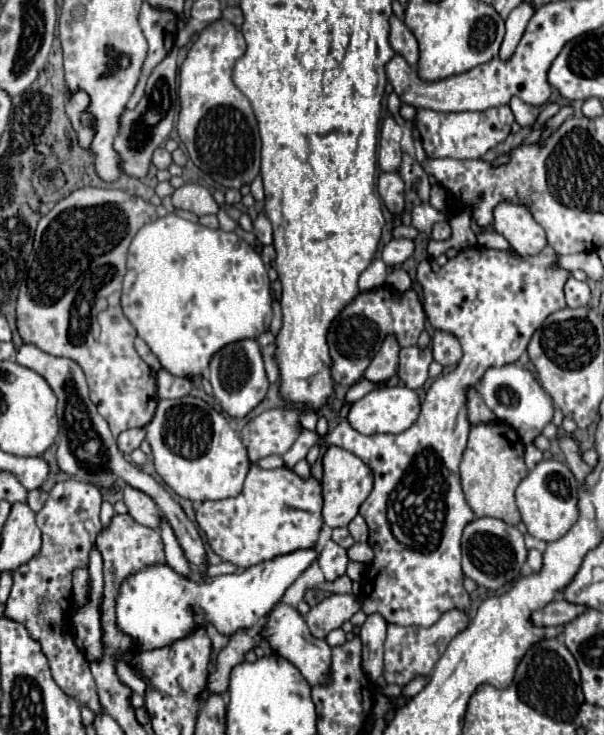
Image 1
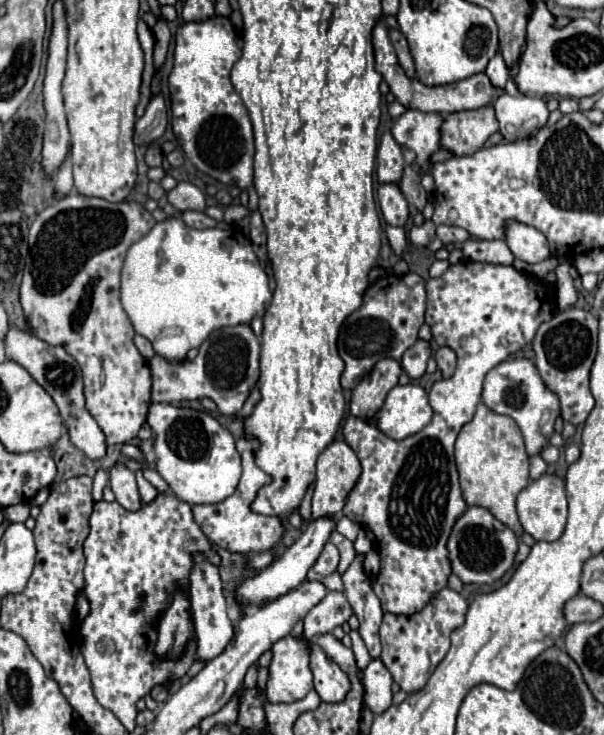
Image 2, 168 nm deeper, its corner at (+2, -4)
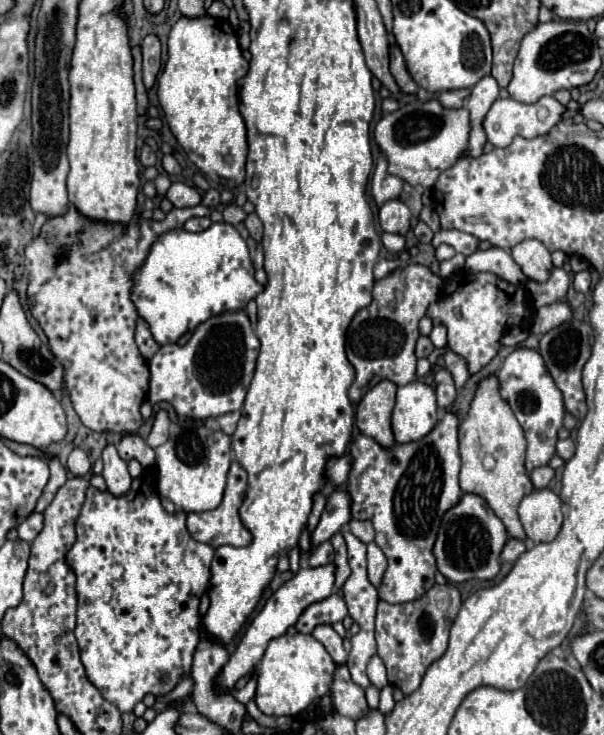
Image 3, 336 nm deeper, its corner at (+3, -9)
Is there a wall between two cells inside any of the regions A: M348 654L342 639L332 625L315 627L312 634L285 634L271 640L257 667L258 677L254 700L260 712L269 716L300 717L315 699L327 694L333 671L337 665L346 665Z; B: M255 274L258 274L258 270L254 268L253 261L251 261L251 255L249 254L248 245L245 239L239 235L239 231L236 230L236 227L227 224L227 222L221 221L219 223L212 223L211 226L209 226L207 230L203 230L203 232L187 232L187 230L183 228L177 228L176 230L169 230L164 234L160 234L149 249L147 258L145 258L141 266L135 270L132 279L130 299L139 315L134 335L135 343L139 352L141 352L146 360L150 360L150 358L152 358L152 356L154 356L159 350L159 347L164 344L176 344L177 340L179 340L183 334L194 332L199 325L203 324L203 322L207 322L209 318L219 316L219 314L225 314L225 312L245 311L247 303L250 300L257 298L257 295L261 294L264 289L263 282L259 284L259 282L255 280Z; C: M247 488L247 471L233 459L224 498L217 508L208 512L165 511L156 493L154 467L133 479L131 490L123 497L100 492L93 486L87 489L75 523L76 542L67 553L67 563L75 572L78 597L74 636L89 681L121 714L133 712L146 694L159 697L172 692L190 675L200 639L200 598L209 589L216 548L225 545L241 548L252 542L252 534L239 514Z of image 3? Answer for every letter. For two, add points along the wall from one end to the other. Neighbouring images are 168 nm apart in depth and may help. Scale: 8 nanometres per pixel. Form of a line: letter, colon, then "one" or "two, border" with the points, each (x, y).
A: two, border (311, 635), (323, 646), (336, 665)
B: two, border (139, 319), (141, 318), (147, 324), (152, 338), (160, 346)
C: two, border (187, 513), (185, 518), (186, 529), (196, 539), (211, 545), (215, 549)

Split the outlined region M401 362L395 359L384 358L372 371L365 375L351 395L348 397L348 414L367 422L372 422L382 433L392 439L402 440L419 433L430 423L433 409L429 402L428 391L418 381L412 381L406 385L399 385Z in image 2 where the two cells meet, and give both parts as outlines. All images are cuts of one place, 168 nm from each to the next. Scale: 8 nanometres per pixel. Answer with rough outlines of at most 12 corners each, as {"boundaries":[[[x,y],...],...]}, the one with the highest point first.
{"boundaries":[[[384,358],[348,397],[348,414],[375,420],[401,362]],[[418,381],[392,388],[371,422],[402,440],[432,416]]]}

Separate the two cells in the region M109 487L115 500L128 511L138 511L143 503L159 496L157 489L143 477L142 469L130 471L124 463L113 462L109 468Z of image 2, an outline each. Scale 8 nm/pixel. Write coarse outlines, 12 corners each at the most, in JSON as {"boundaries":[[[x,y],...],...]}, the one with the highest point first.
{"boundaries":[[[124,463],[109,468],[109,487],[128,511],[143,505],[134,471]],[[142,469],[135,479],[143,503],[151,503],[160,495],[143,477]]]}

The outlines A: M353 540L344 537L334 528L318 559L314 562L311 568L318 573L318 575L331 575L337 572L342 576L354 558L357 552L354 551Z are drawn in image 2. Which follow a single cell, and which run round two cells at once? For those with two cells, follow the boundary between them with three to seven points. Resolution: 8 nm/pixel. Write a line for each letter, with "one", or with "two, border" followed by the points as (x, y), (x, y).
A: two, border (330, 540), (338, 551), (337, 571)

